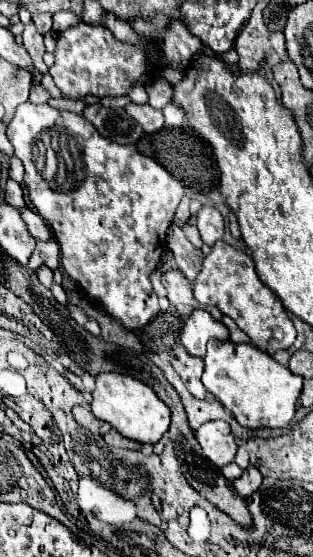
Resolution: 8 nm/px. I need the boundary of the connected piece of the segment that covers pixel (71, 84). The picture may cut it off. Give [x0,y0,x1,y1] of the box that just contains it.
[49,21,149,99]

